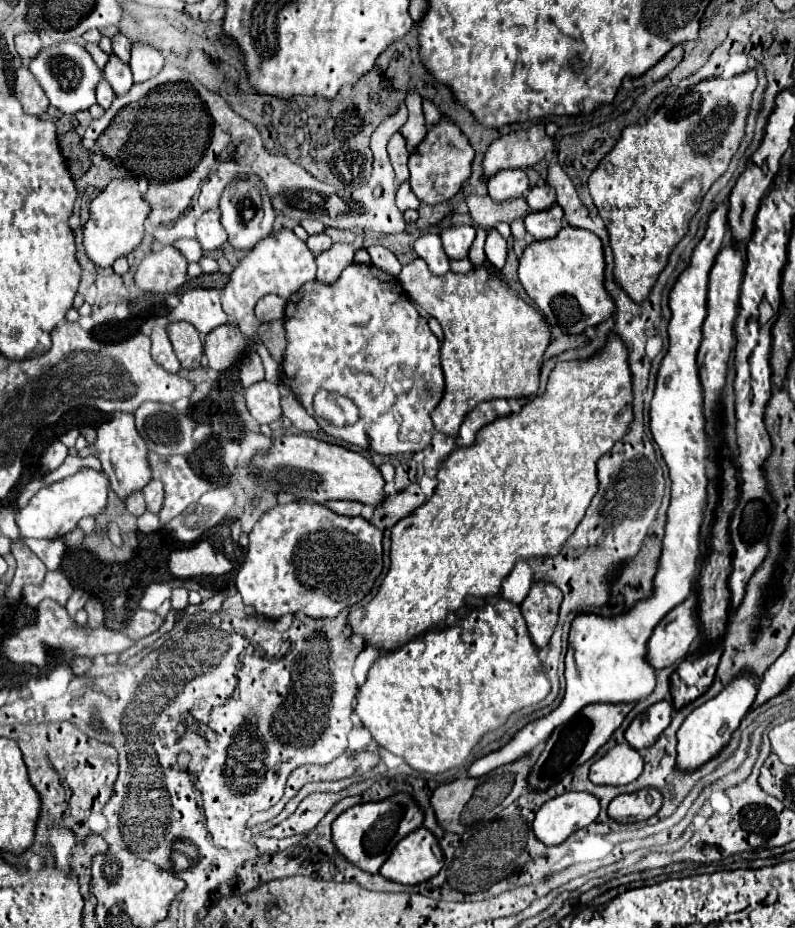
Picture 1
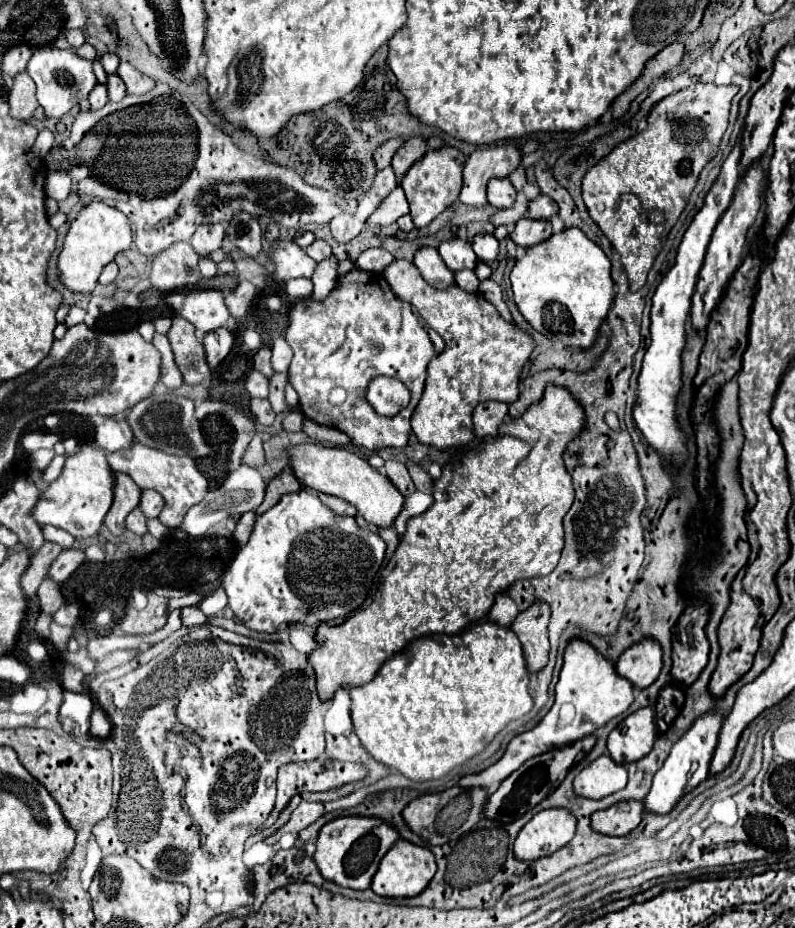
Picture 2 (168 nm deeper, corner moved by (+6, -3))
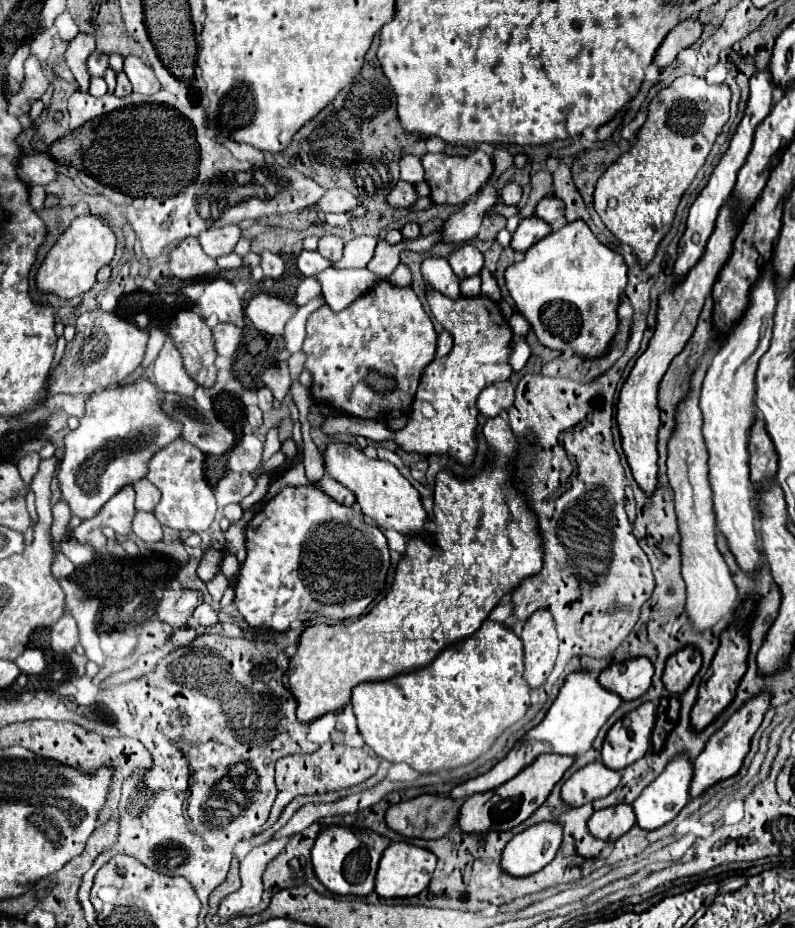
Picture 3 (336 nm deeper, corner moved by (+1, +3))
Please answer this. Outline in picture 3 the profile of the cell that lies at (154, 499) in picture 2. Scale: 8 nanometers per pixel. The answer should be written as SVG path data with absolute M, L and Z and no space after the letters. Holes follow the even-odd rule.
M150 480L136 482L134 490L136 490L136 510L152 512L160 500L160 490Z

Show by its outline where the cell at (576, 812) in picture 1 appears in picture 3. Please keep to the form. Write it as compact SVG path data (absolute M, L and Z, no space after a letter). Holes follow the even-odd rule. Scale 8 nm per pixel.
M544 822L544 824L534 824L530 828L526 828L522 834L516 834L508 844L506 848L502 850L502 858L500 858L500 868L510 874L510 876L516 876L516 878L522 878L522 876L530 876L538 870L542 870L548 862L554 860L558 848L560 848L560 826L556 826L556 822Z

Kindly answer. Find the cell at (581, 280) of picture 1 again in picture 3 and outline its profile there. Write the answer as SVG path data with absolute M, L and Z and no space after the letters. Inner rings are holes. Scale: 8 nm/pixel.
M576 220L530 246L530 250L524 254L520 262L514 262L506 268L504 278L506 290L516 302L516 310L530 322L542 346L558 352L572 352L576 356L592 360L608 354L610 342L618 330L616 310L628 282L626 270L628 268L624 264L624 258L606 248L602 242L598 242L598 238L592 234L584 220Z

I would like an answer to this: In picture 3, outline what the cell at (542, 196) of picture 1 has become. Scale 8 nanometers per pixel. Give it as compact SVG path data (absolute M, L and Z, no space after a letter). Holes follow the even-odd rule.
M546 196L538 202L536 216L548 224L558 222L560 218L564 218L564 202L560 202L560 198L556 198L556 196Z

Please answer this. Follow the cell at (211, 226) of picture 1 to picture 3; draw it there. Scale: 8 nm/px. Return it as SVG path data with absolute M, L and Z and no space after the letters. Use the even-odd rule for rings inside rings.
M228 224L228 226L222 226L218 230L206 230L198 236L200 244L202 244L202 250L210 256L210 258L220 258L220 256L226 256L234 250L236 242L240 240L242 232L238 226L234 224Z

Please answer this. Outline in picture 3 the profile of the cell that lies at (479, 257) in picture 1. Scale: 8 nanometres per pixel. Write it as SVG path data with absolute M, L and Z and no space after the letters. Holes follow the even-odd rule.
M482 268L480 278L482 278L480 294L484 294L486 298L490 298L490 300L498 302L498 300L500 300L500 288L498 288L498 284L496 284L496 278L494 278L486 268Z

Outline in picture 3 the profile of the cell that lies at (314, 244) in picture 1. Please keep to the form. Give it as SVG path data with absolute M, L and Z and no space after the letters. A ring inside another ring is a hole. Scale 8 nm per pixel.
M322 236L320 238L320 246L318 246L318 252L330 260L330 262L338 262L342 258L342 248L344 248L344 242L340 236Z

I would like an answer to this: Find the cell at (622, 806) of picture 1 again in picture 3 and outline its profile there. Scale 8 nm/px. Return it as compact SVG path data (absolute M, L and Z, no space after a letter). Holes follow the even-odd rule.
M618 804L604 810L598 810L588 820L588 832L594 838L614 842L622 834L626 834L634 826L636 818L632 814L632 806Z

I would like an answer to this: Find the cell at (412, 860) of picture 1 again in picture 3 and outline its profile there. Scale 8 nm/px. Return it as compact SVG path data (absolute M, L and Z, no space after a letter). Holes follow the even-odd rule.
M406 842L390 844L382 854L378 874L376 874L376 890L374 892L382 898L410 898L410 896L416 896L428 886L434 868L436 868L436 856L430 850L418 848L418 846L406 844Z

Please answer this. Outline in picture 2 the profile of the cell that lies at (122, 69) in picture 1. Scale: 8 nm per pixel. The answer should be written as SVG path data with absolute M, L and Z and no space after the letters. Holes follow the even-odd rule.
M117 74L107 76L107 90L109 90L109 100L119 102L125 98L125 84Z

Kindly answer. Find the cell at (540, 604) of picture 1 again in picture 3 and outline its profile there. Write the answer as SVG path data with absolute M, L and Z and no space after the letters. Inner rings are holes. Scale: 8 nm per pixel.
M538 610L528 618L522 630L522 644L524 680L530 688L540 688L550 676L558 656L558 638L548 610Z

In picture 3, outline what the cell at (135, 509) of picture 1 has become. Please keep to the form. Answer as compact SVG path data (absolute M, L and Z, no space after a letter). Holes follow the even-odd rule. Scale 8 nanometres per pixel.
M136 512L132 522L134 534L144 542L160 542L162 540L162 524L150 512Z

